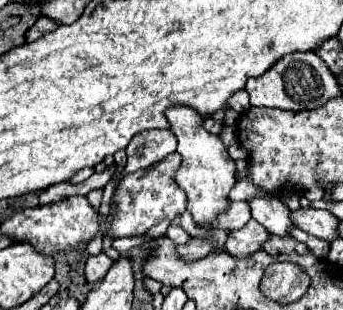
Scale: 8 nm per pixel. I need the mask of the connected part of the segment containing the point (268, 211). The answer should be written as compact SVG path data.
M252 197L250 201L252 219L270 231L270 235L288 235L292 227L290 209L280 199L266 199L266 197Z

